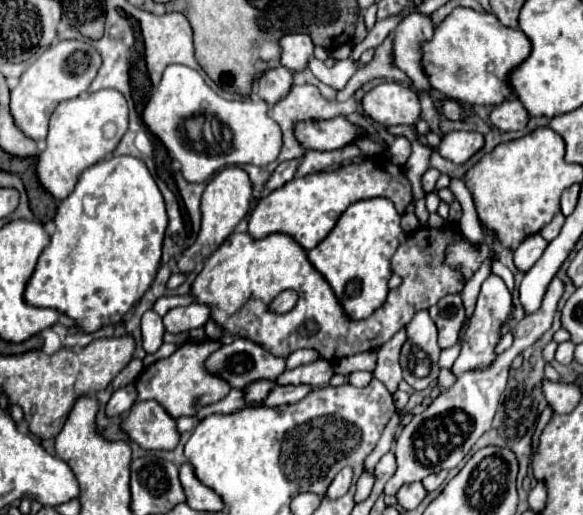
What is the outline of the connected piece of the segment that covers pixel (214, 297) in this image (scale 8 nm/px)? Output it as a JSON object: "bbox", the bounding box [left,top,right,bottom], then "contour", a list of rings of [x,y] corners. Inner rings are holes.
{"bbox":[191,227,465,363],"contour":[[[455,227],[417,229],[407,235],[391,259],[391,271],[403,281],[397,289],[391,289],[387,301],[363,321],[349,321],[343,309],[325,281],[325,277],[309,263],[305,249],[283,233],[271,233],[263,239],[253,239],[249,233],[231,233],[225,243],[205,261],[201,273],[191,285],[195,303],[209,305],[211,319],[235,337],[261,343],[275,357],[289,357],[297,349],[315,349],[319,359],[337,363],[343,357],[351,357],[363,351],[379,349],[387,343],[409,319],[421,311],[433,307],[441,297],[449,293],[461,293],[465,279],[459,269],[445,265],[447,247],[459,239],[461,231]],[[285,289],[295,289],[299,305],[289,313],[277,315],[267,305]]]}

